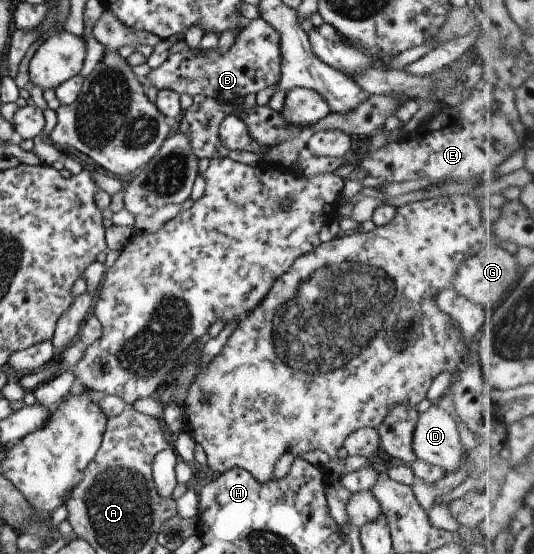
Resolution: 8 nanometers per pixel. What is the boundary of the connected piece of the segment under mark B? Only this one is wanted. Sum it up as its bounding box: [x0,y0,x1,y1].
[142,17,281,103]

